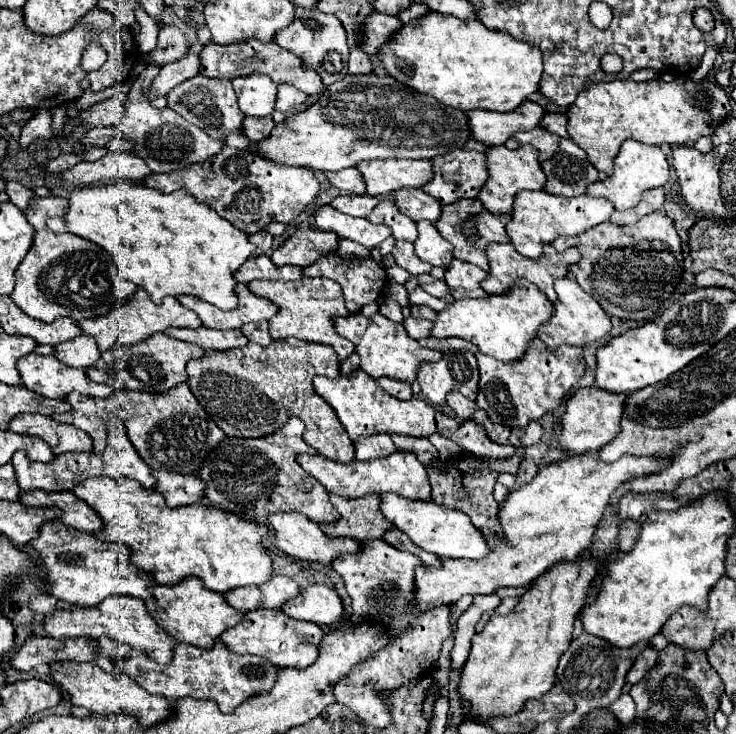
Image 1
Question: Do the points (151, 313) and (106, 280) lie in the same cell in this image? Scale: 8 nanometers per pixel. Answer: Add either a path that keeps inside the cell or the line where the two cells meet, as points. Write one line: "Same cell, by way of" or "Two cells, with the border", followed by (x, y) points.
Two cells, with the border (78, 322), (82, 321), (82, 319), (106, 315), (106, 313), (112, 311), (116, 303), (124, 304), (127, 300), (130, 300), (136, 294), (137, 288)

